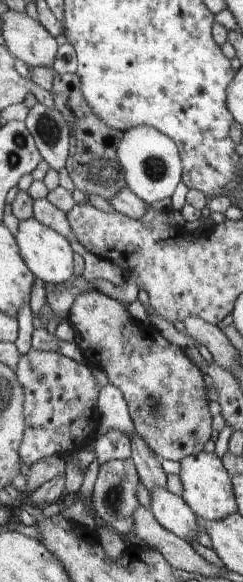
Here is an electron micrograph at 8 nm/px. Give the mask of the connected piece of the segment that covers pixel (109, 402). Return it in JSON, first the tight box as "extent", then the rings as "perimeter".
{"extent":[98,384,135,436],"perimeter":[[[108,384],[99,395],[98,409],[101,427],[117,429],[128,436],[135,433],[134,422],[128,411],[128,404],[119,388]]]}

